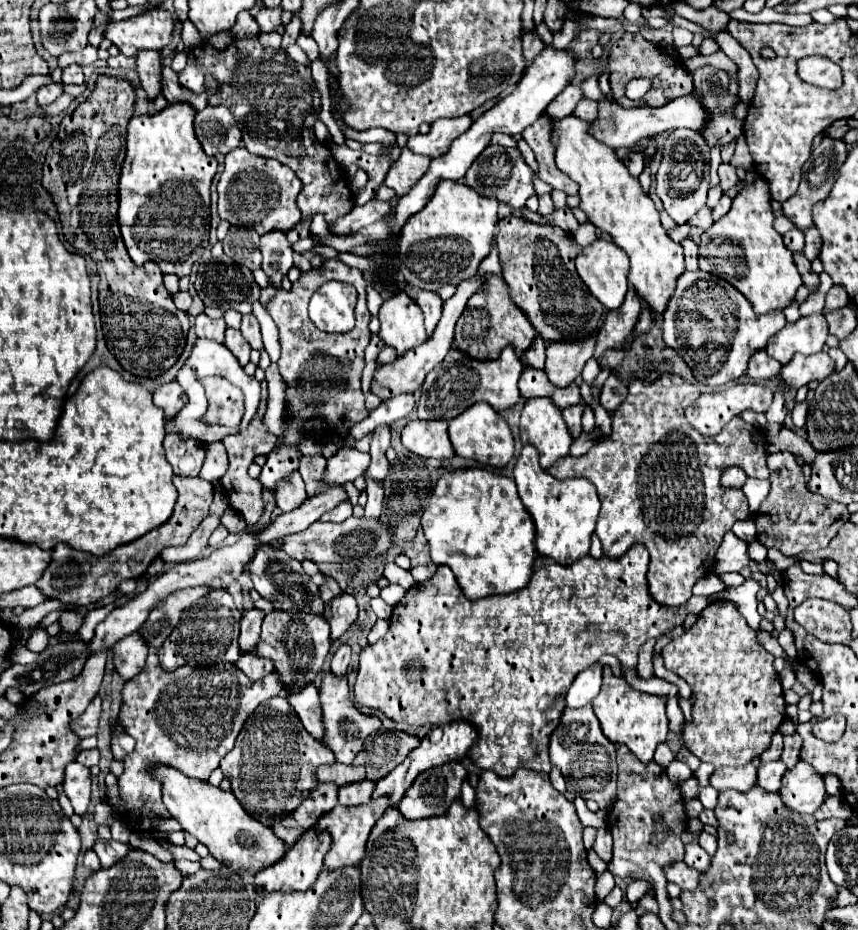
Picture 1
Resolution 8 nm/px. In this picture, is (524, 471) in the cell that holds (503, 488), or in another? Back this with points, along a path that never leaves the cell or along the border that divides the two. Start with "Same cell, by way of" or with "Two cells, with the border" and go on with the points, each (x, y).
Two cells, with the border (514, 478), (518, 495), (527, 512), (530, 512), (534, 520), (537, 554)

